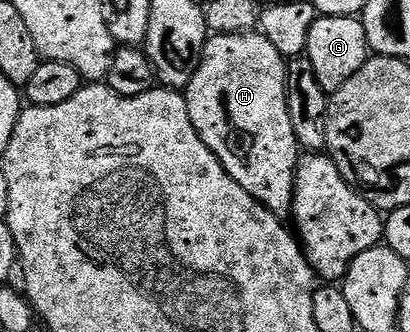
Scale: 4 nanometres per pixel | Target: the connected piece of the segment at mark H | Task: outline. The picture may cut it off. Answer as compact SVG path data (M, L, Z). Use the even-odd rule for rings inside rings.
M257 31L249 33L220 33L211 36L207 40L202 52L200 67L196 67L196 75L192 75L192 79L186 84L184 90L184 96L188 103L190 122L200 135L200 139L204 139L204 143L212 151L212 155L216 155L216 159L220 159L224 171L228 175L232 175L232 179L236 179L236 183L240 183L240 187L244 187L244 191L248 191L248 195L252 195L252 199L259 201L268 212L274 213L280 219L289 218L294 207L294 172L298 166L298 158L300 156L300 146L296 135L292 131L292 119L288 119L286 63L287 58L282 57L280 51L276 51L276 47L272 47L272 43L268 43L268 39L264 39L261 33Z

